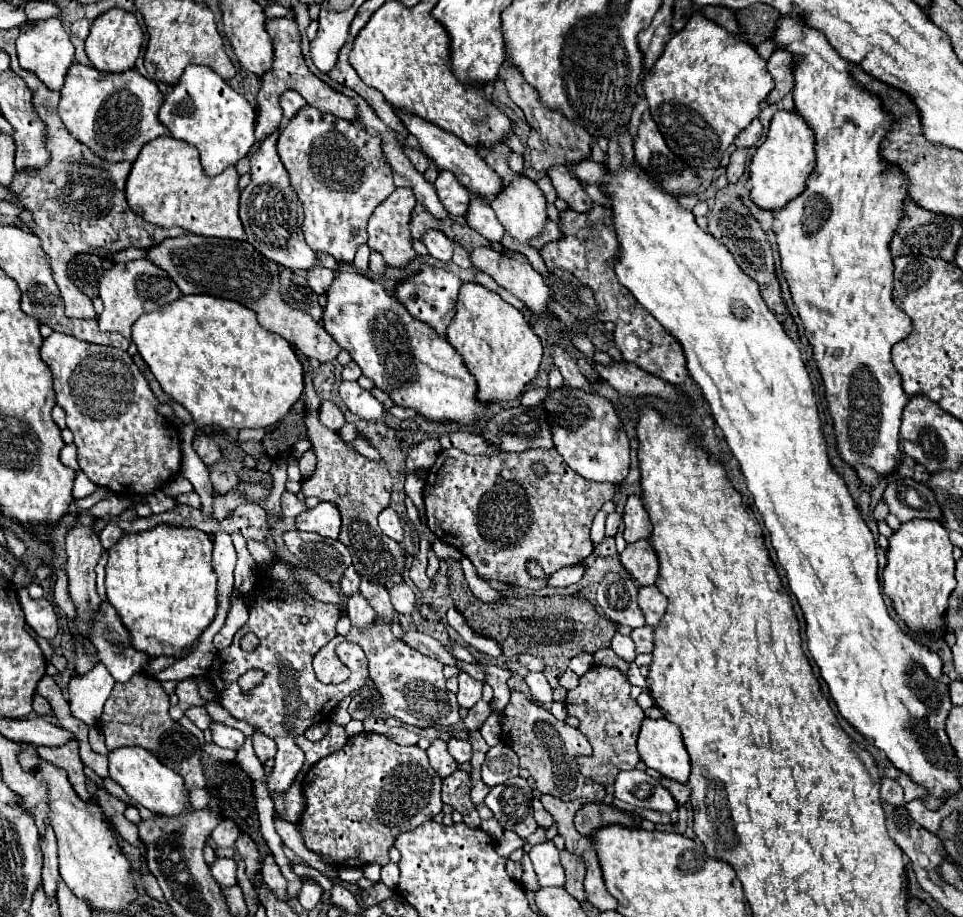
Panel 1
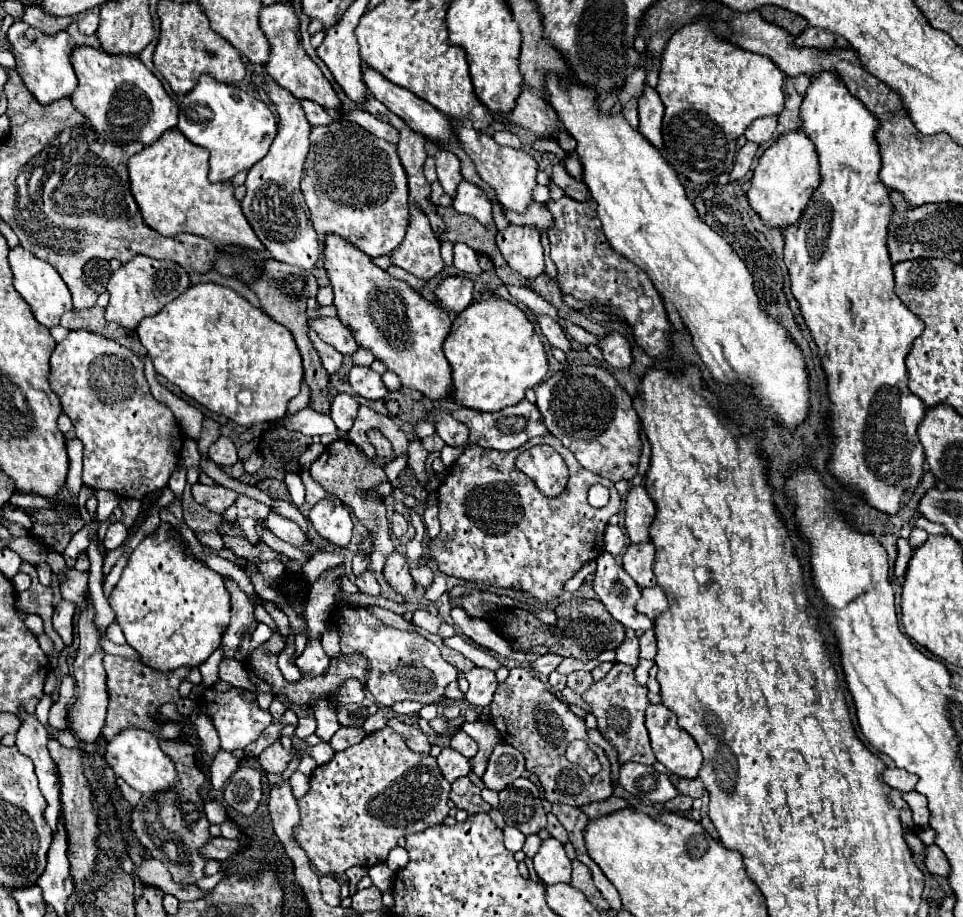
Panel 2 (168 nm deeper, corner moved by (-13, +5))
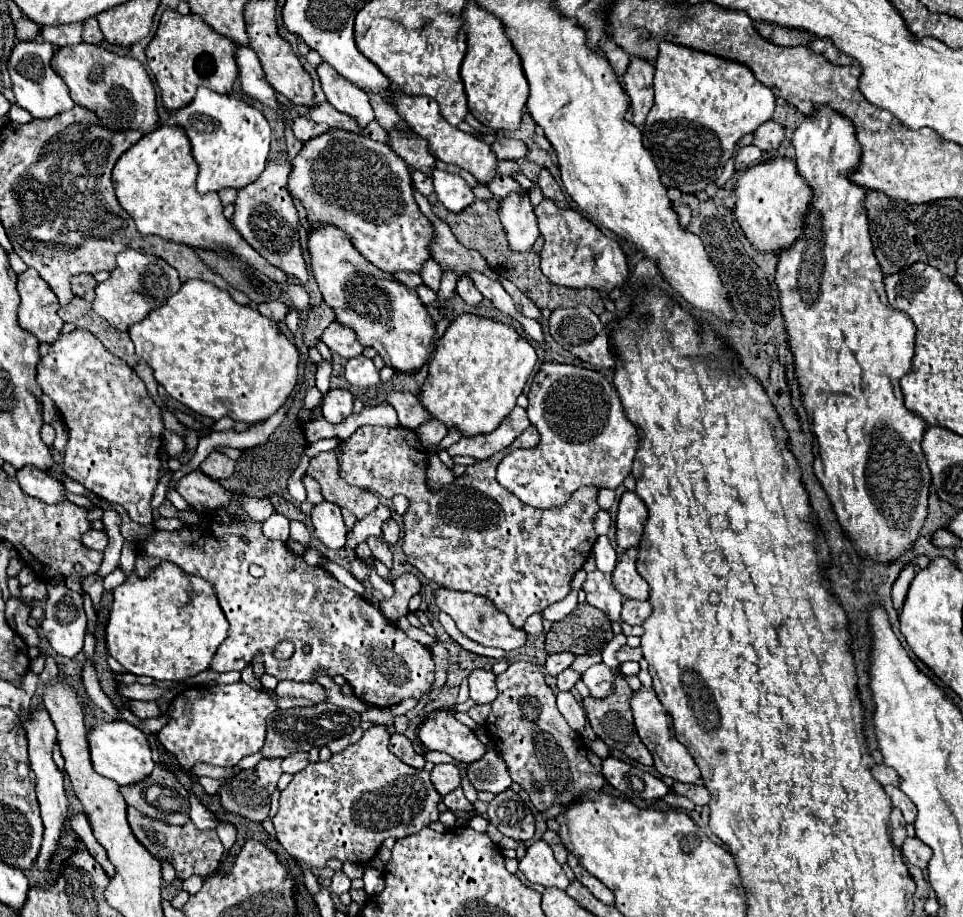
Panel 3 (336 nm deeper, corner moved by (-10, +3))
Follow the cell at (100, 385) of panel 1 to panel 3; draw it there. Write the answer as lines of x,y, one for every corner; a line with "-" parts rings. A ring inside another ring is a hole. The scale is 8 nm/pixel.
77,328
77,330
69,332
69,334
59,336
59,340
53,342
49,354
41,358
41,362
39,362
39,366
37,366
37,384
39,384
41,390
57,404
57,408
59,408
59,412
61,412
61,418
63,418
67,430
69,430
69,442
67,442
67,450
65,450
65,474
67,474
67,478
71,478
71,480
83,484
85,488
89,488
89,490
91,490
93,494
97,494
99,498
105,498
105,500
115,502
115,504
121,504
121,506
129,512
129,516
131,516
133,522
137,522
137,524
151,524
153,518
151,518
151,506
149,506
149,504
151,504
153,490
155,490
155,486
157,486
157,482
159,482
159,470
161,470
159,448
161,448
161,438
163,438
165,426
163,426
163,418
161,418
161,408
149,398
149,394
147,394
147,390
145,390
145,384
143,384
141,378
133,372
133,368
129,368
129,366
127,366
121,358
117,358
115,354
107,352
107,348
105,348
91,332

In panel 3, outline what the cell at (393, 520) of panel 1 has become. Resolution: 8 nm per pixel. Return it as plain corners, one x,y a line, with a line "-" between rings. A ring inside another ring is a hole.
389,518
389,520
383,524
383,538
385,538
389,544
395,544
395,542
399,540
399,536
401,536
399,524
397,524
393,518

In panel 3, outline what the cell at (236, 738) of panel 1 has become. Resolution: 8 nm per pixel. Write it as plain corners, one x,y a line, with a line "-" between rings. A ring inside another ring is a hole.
245,682
221,686
193,686
177,694
171,702
171,718
157,734
165,750
177,756
179,766
191,770
197,762
217,766
237,766
243,756
261,750
265,740
267,716
277,708
275,702
261,690
253,690

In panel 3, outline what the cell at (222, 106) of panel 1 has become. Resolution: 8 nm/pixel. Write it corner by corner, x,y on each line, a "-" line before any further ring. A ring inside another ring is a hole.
201,86
195,98
177,110
177,126
185,130
193,146
193,158
199,164
197,190
201,194
211,190
219,192
221,188
243,188
255,182
263,172
269,154
271,126
255,106

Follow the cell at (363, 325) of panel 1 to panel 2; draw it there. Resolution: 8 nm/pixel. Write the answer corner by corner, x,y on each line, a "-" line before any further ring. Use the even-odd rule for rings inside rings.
328,234
324,242
324,268
330,278
330,286
334,292
334,306
338,310
338,318
344,326
348,326
358,342
358,346
368,348
378,360
382,360
388,370
400,376
404,386
424,392
430,400
444,400
448,396
448,386
452,386
452,368
442,352
444,336
448,336
452,318
442,308
428,300
424,300
416,290
412,290
406,282
392,278
386,270
378,268
370,256
362,250
346,242
336,234

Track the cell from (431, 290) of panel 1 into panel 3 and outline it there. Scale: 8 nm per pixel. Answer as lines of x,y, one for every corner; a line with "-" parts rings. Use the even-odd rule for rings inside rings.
459,278
459,282
457,282
457,292
459,292
459,296
467,302
467,304
479,304
481,300
483,300
483,296
481,296
481,292
475,288
475,284
469,280
469,278

